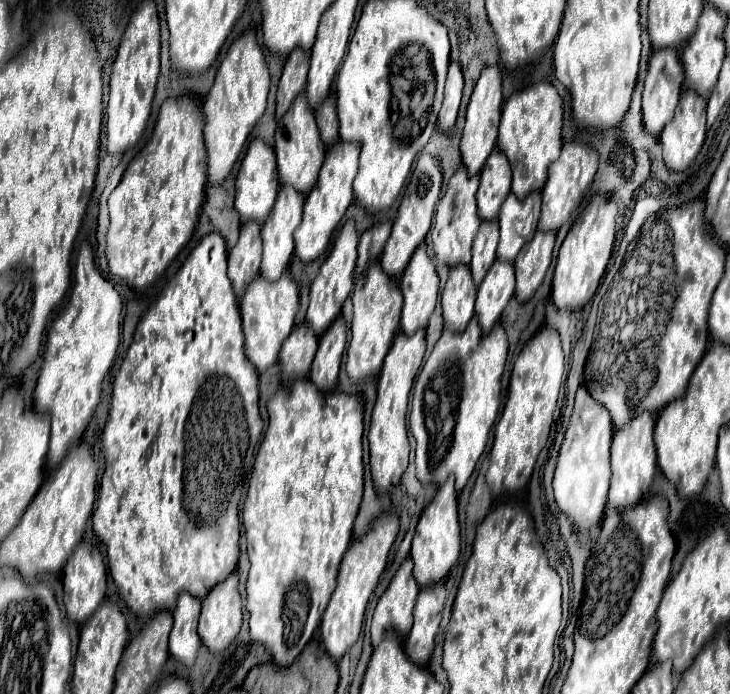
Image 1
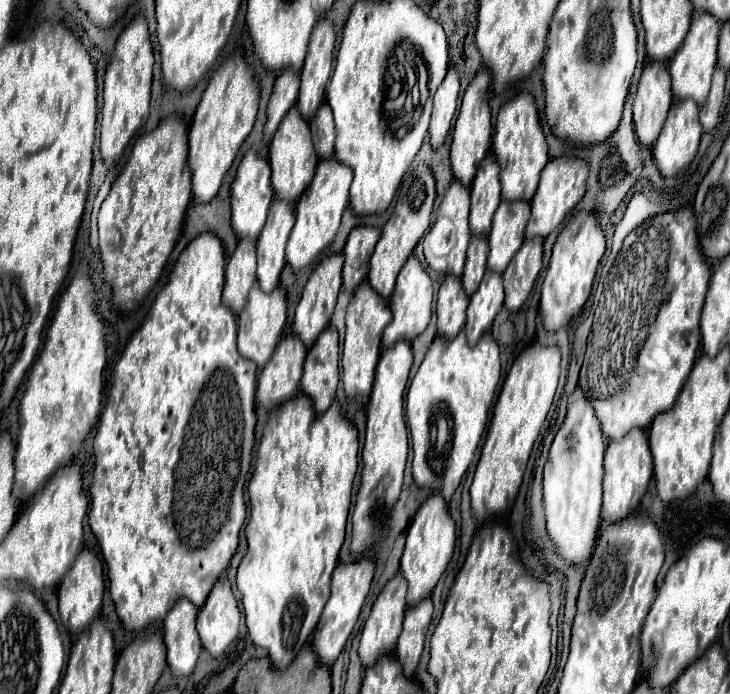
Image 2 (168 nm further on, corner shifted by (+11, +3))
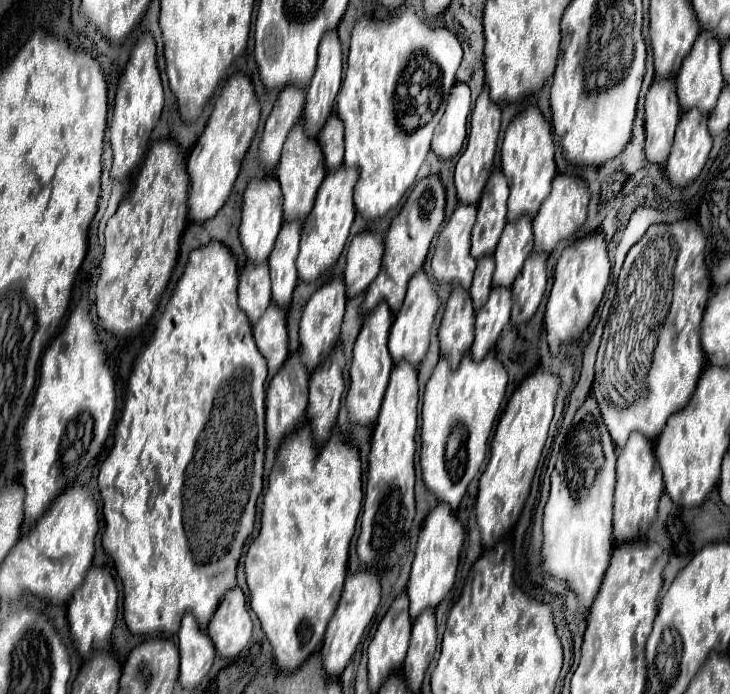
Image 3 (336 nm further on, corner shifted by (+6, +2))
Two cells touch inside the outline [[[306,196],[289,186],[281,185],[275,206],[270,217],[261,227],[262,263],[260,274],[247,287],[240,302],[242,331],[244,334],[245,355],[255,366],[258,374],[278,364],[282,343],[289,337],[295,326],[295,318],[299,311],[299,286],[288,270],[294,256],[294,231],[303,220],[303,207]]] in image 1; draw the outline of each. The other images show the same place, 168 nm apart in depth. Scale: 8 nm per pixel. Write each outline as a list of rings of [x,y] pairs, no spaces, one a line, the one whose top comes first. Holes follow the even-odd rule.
[[[281,185],[275,206],[271,210],[270,217],[261,227],[262,238],[262,263],[260,265],[260,275],[267,281],[278,281],[281,274],[288,270],[289,263],[294,256],[294,231],[303,220],[303,207],[306,196],[298,190],[289,186]]]
[[[285,270],[278,281],[267,281],[259,274],[247,287],[243,298],[239,300],[245,355],[255,366],[258,374],[278,364],[282,343],[289,337],[295,326],[295,318],[300,308],[300,292],[298,284],[289,272]]]

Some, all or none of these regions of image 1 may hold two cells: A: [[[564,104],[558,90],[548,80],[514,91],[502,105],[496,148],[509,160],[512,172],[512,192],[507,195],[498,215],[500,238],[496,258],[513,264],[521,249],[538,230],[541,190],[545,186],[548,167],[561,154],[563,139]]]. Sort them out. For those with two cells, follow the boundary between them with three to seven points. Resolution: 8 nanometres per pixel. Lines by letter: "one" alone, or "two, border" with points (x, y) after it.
A: two, border (539, 191), (533, 190), (521, 197), (511, 192)

